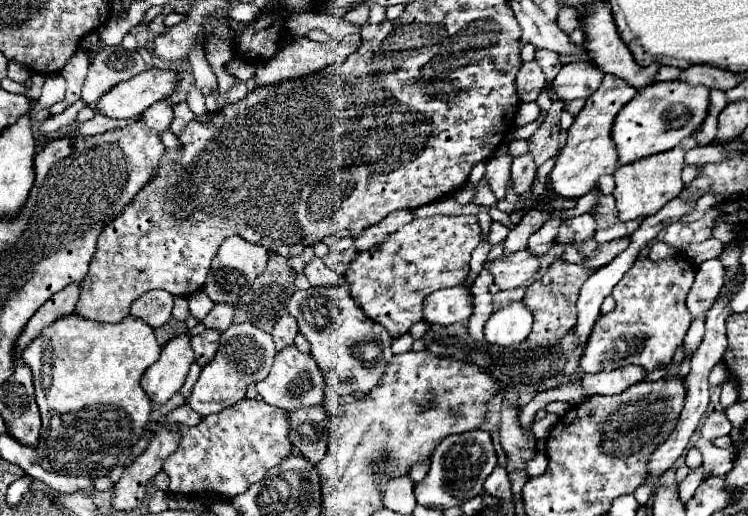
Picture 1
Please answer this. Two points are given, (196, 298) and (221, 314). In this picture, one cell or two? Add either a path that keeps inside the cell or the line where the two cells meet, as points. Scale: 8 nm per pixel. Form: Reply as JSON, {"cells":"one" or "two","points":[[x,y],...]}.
{"cells":"two","points":[[201,323],[204,320],[204,317],[208,316],[208,313],[212,310],[212,307],[215,304]]}

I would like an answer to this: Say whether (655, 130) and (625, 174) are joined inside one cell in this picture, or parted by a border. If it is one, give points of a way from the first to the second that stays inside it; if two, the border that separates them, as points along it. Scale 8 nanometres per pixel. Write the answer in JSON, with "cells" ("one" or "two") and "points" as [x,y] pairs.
{"cells":"two","points":[[619,164],[632,164],[634,161],[639,161],[653,154],[663,153],[664,151],[676,148],[676,145],[679,145],[686,137],[695,134]]}

